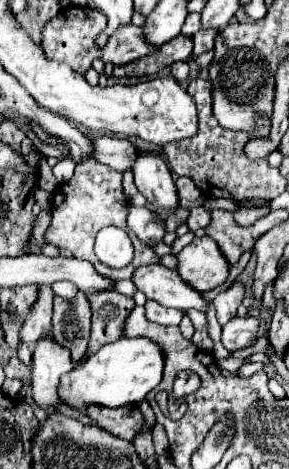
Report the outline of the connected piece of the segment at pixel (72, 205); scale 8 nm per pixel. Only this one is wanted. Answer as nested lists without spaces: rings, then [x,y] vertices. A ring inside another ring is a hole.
[[[98,161],[82,163],[82,167],[76,167],[74,177],[68,183],[58,185],[52,195],[52,223],[50,223],[50,229],[46,231],[46,241],[56,247],[72,251],[75,258],[90,261],[98,273],[106,275],[114,281],[132,279],[134,271],[140,265],[160,263],[160,257],[154,253],[152,247],[144,247],[144,243],[140,243],[138,237],[126,227],[128,209],[130,209],[130,205],[128,205],[128,199],[122,189],[122,173],[114,171],[112,167],[106,167],[104,163],[98,163]],[[106,225],[116,225],[116,227],[124,229],[134,243],[134,261],[124,269],[106,267],[95,255],[96,233],[98,233],[98,229],[102,229]]]

